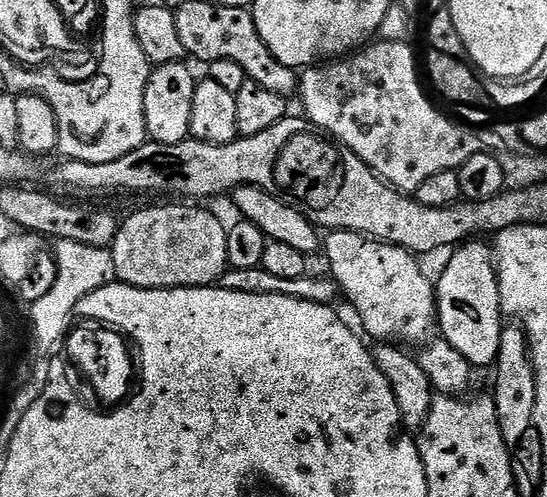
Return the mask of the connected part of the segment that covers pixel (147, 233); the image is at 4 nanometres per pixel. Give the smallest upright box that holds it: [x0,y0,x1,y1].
[111,201,229,287]

